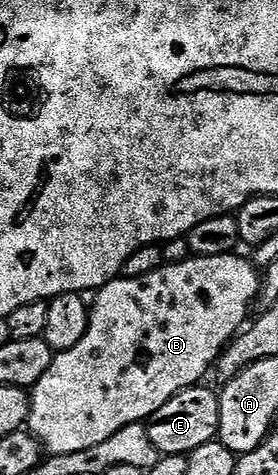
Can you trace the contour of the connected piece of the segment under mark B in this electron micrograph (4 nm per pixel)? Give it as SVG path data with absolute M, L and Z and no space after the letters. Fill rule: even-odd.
M235 252L224 256L191 256L182 262L163 264L157 270L148 272L148 276L140 276L139 278L119 276L102 287L97 297L96 306L90 308L90 323L88 324L88 332L84 332L84 340L80 340L80 344L76 344L76 348L55 353L48 372L44 372L44 376L40 376L38 383L29 391L28 429L42 443L43 451L47 455L71 454L72 452L84 452L88 448L96 448L96 444L104 444L104 440L116 436L116 432L120 432L120 428L137 422L145 423L160 408L164 408L164 404L168 404L168 400L172 400L172 396L176 396L181 390L186 390L190 386L199 385L205 379L202 377L209 370L211 373L212 367L217 363L222 351L234 341L239 331L247 325L248 319L251 317L250 305L256 302L260 294L259 267L255 266L249 257L241 258L240 255L241 253Z

